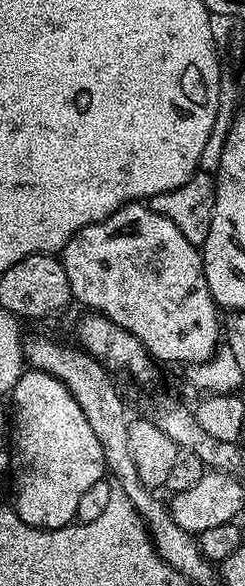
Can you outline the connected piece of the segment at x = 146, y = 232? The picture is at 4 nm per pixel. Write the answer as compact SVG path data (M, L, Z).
M140 201L128 203L124 207L119 207L112 215L107 215L100 223L92 223L78 234L71 235L68 238L68 243L64 246L62 262L66 269L66 281L70 281L73 300L77 304L80 302L82 306L88 307L84 309L89 312L102 314L110 321L114 321L114 325L134 333L134 337L138 337L138 341L142 341L142 345L148 350L148 354L152 356L153 360L159 361L161 364L164 362L191 365L206 362L218 350L218 344L222 339L222 319L221 316L216 316L218 308L216 302L212 300L210 289L206 285L204 256L201 248L194 246L190 241L186 241L186 237L182 237L180 230L170 221L166 221L166 217L154 213L151 206Z

